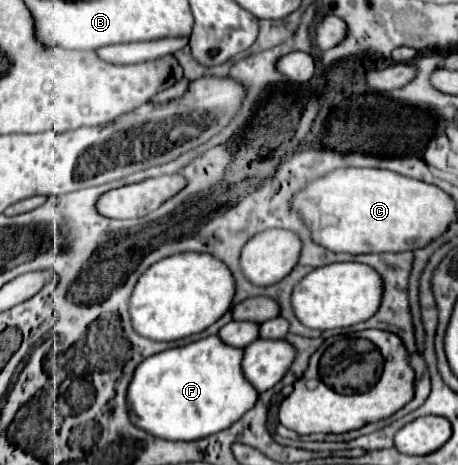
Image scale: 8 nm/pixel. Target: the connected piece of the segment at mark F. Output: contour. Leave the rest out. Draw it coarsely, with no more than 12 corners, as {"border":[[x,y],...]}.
{"border":[[219,336],[143,360],[135,426],[199,440],[259,392]]}

